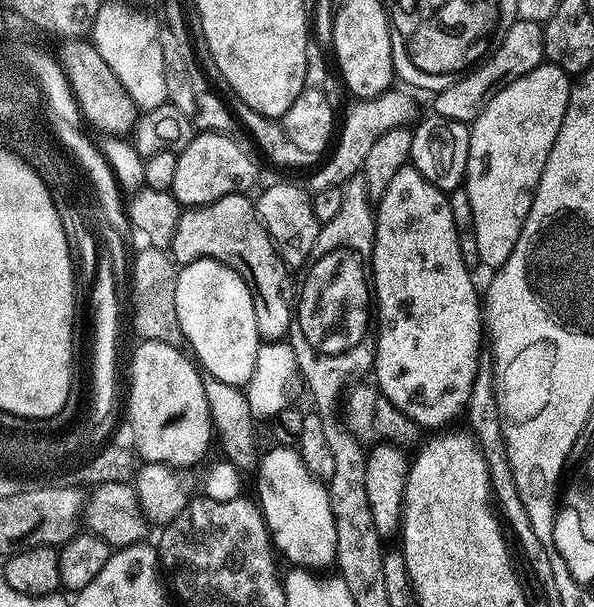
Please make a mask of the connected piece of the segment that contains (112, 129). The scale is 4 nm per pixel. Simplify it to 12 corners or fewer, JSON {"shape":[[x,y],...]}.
{"shape":[[87,38],[59,60],[82,119],[126,137],[140,115]]}

